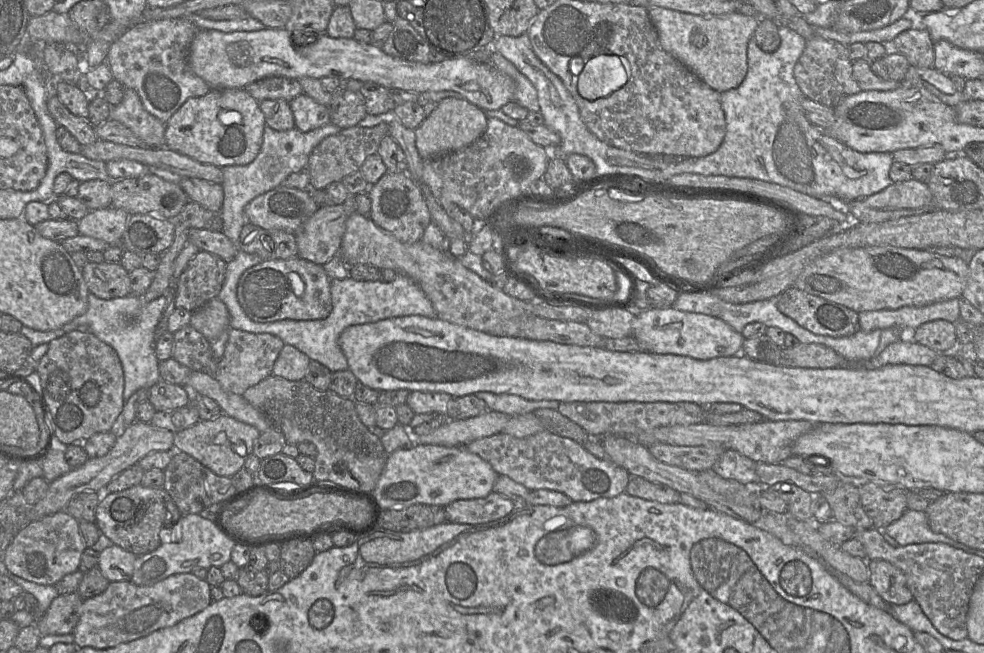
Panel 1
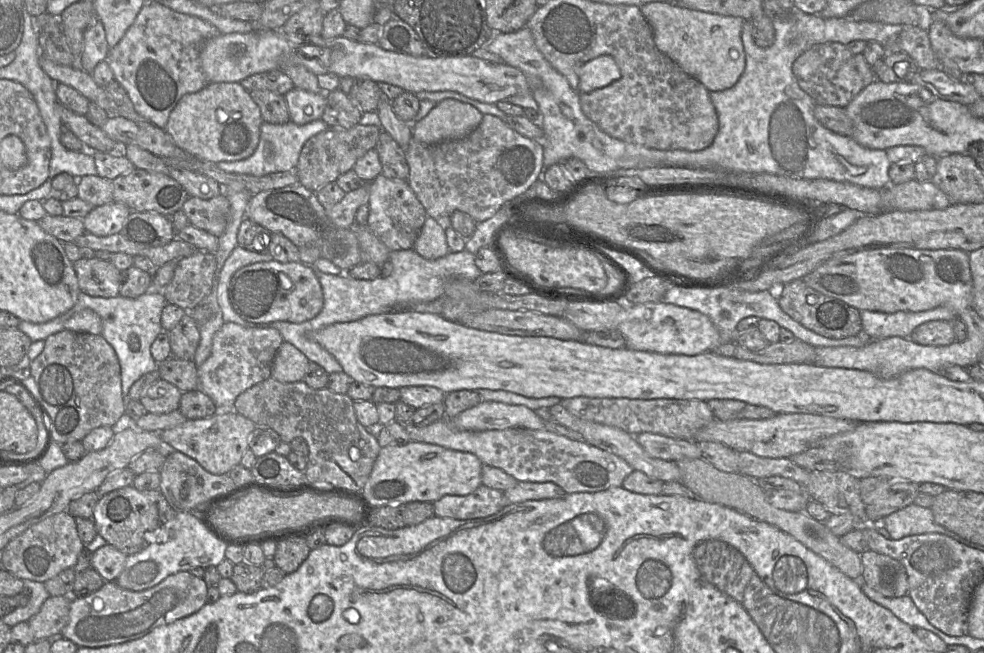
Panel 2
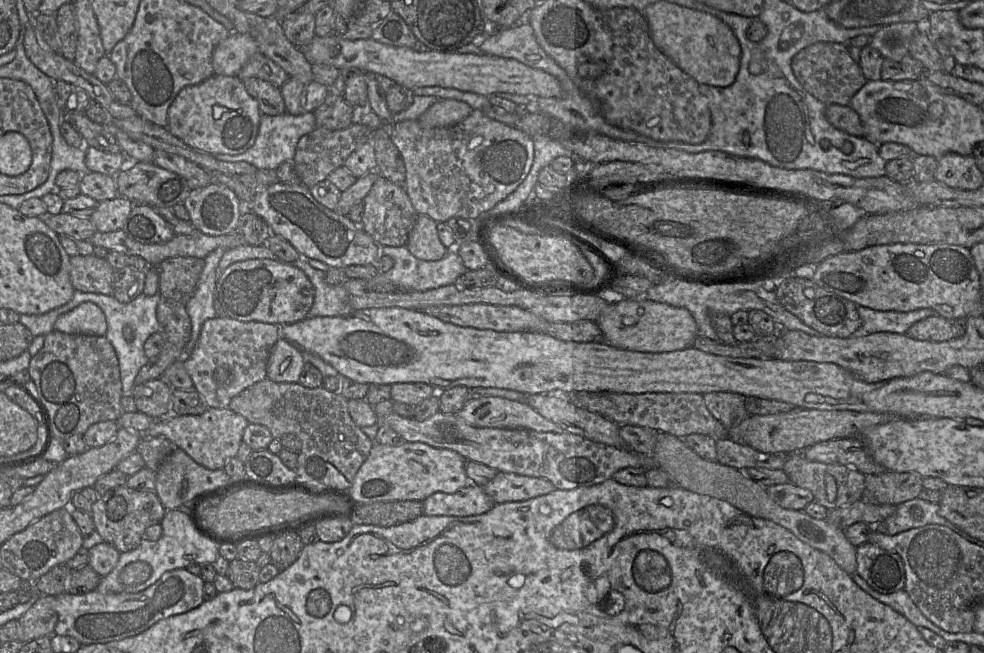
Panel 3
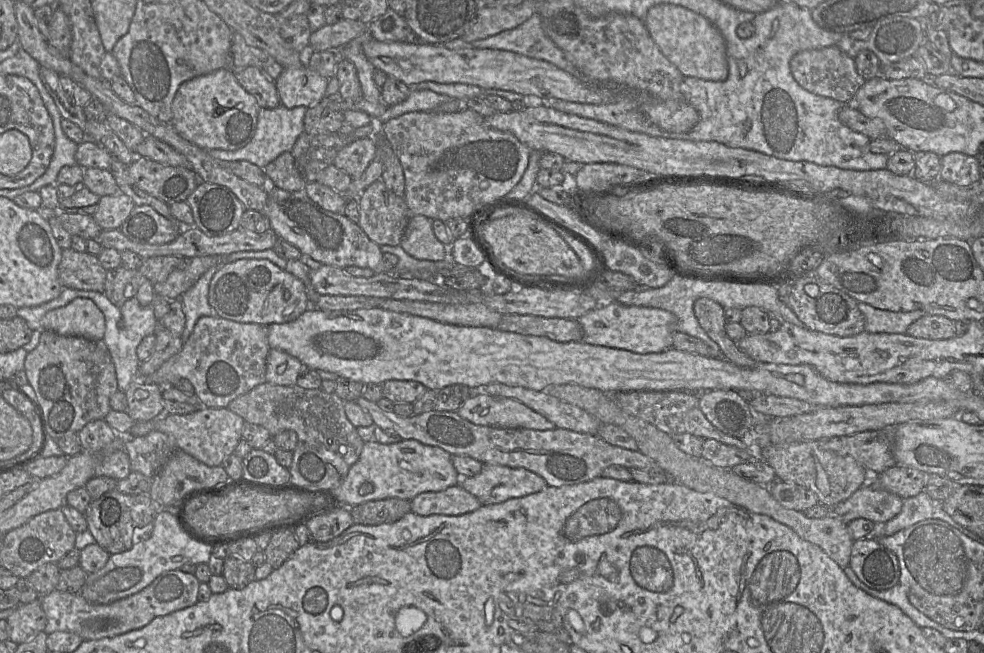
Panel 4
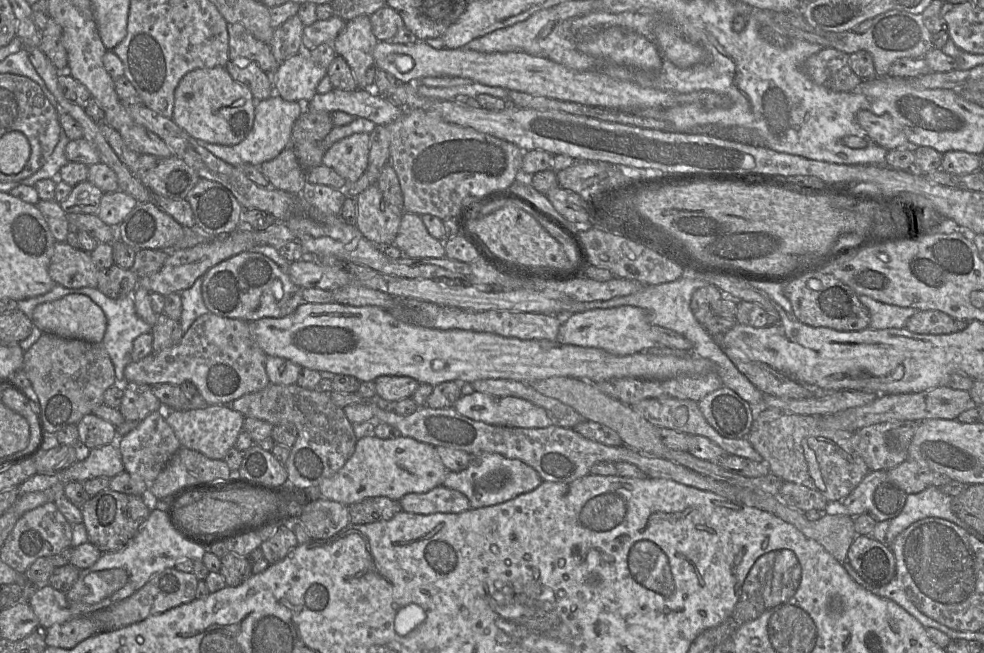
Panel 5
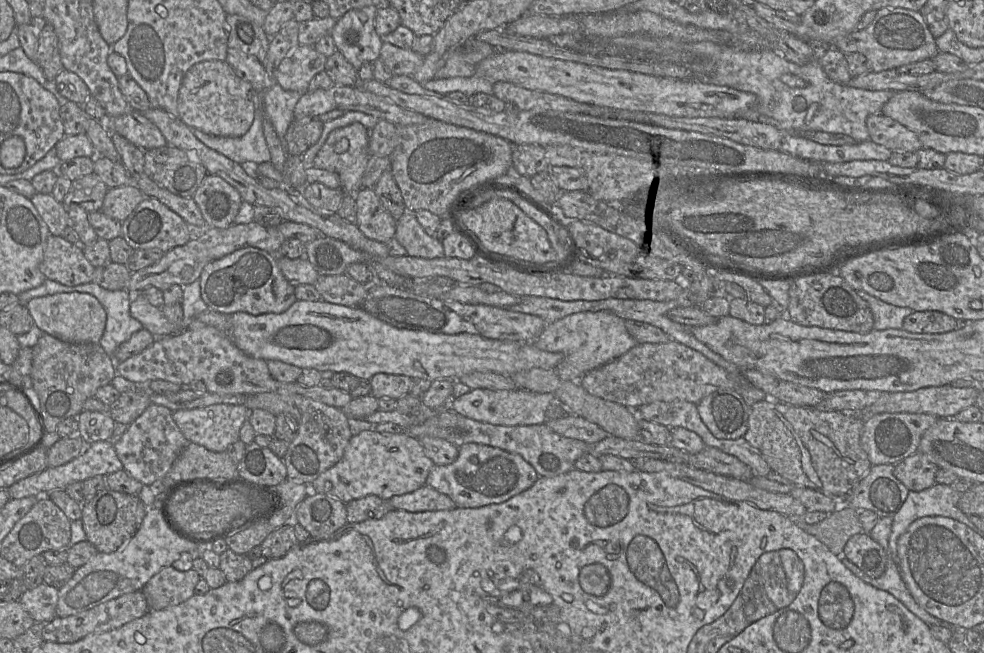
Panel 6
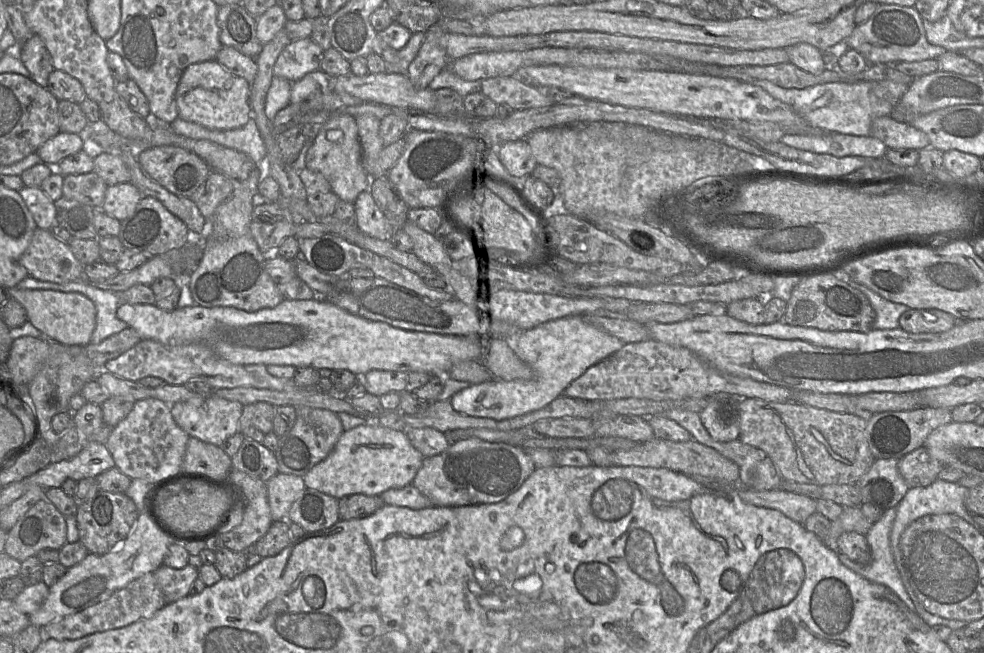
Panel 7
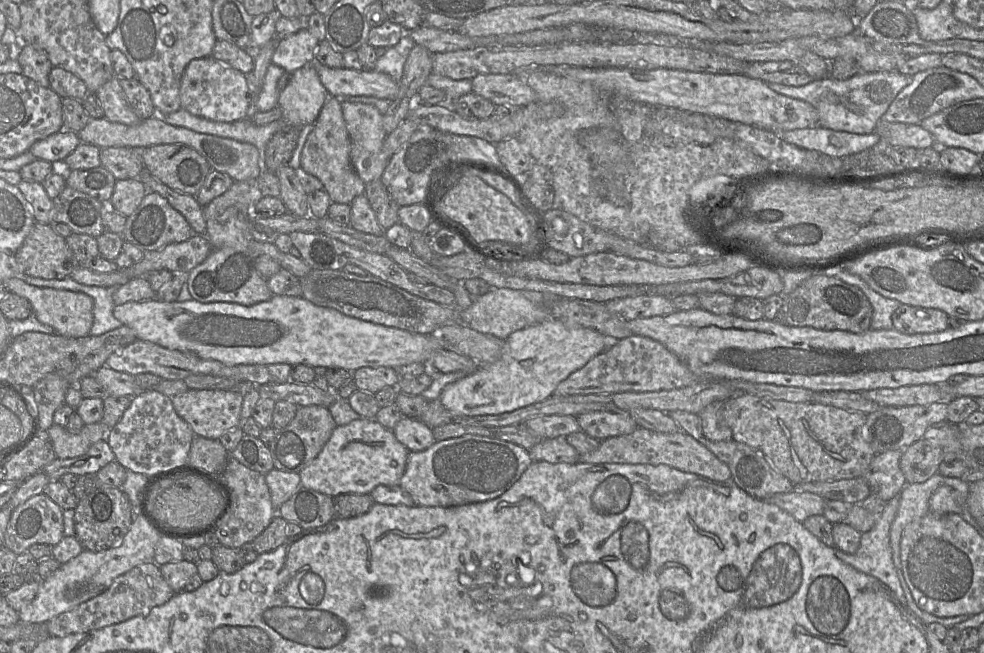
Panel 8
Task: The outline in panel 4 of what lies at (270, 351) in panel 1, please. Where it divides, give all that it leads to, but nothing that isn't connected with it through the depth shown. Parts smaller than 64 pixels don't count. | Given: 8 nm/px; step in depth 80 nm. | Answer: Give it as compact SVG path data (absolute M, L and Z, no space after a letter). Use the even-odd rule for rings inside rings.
M218 316L201 317L180 352L169 358L162 366L149 376L138 375L137 383L155 383L162 387L174 386L179 379L188 379L195 388L195 395L208 408L226 408L237 397L247 393L254 387L266 382L266 361L270 351L268 344L268 328L254 323L239 323Z

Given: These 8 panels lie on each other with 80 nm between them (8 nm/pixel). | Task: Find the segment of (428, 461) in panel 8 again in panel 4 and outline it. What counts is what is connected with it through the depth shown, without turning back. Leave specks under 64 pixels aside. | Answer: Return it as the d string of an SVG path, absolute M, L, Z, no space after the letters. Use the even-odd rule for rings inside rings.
M483 464L479 474L461 477L458 485L476 496L482 505L524 497L548 486L541 476L530 470L494 464Z

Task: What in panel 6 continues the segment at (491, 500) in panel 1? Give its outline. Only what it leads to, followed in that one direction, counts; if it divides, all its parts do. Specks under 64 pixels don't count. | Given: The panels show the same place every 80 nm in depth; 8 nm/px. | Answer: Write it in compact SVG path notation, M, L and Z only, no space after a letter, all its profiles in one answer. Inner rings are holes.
M428 485L413 492L393 496L388 501L395 509L408 512L452 510L457 507L449 496Z

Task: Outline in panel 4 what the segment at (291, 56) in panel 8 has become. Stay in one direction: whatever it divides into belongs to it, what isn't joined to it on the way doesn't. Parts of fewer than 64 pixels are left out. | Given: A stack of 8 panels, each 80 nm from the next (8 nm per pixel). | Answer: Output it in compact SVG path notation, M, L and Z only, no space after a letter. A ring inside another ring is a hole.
M305 64L299 68L284 68L274 82L281 104L294 108L320 102L326 96L328 79Z

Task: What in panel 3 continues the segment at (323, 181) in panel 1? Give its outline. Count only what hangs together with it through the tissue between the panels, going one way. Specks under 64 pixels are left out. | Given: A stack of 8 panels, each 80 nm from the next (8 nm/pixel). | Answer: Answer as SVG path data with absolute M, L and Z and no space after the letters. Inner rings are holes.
M352 123L343 130L329 130L316 127L314 131L305 134L297 143L295 155L292 160L294 170L300 183L310 188L315 184L327 180L327 177L335 169L344 166L346 159L367 141L372 141L375 129L359 124Z

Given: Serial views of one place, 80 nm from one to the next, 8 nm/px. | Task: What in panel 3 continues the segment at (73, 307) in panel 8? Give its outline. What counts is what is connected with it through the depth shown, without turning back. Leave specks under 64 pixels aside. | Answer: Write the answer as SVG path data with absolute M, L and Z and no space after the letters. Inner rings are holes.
M83 302L71 311L60 315L54 329L67 334L105 336L106 318L93 302Z

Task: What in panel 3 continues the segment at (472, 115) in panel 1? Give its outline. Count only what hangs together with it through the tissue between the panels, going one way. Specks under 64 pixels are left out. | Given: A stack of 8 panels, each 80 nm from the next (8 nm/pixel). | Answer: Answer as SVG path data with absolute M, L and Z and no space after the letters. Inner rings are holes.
M448 98L432 105L418 121L424 128L449 127L463 121L472 110L465 102Z

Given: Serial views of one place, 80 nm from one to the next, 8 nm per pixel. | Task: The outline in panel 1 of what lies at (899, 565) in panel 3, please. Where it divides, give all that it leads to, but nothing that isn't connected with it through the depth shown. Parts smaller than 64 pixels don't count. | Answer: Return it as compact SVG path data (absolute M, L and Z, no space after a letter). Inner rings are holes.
M867 560L869 584L889 605L902 605L913 600L903 572L886 560Z

